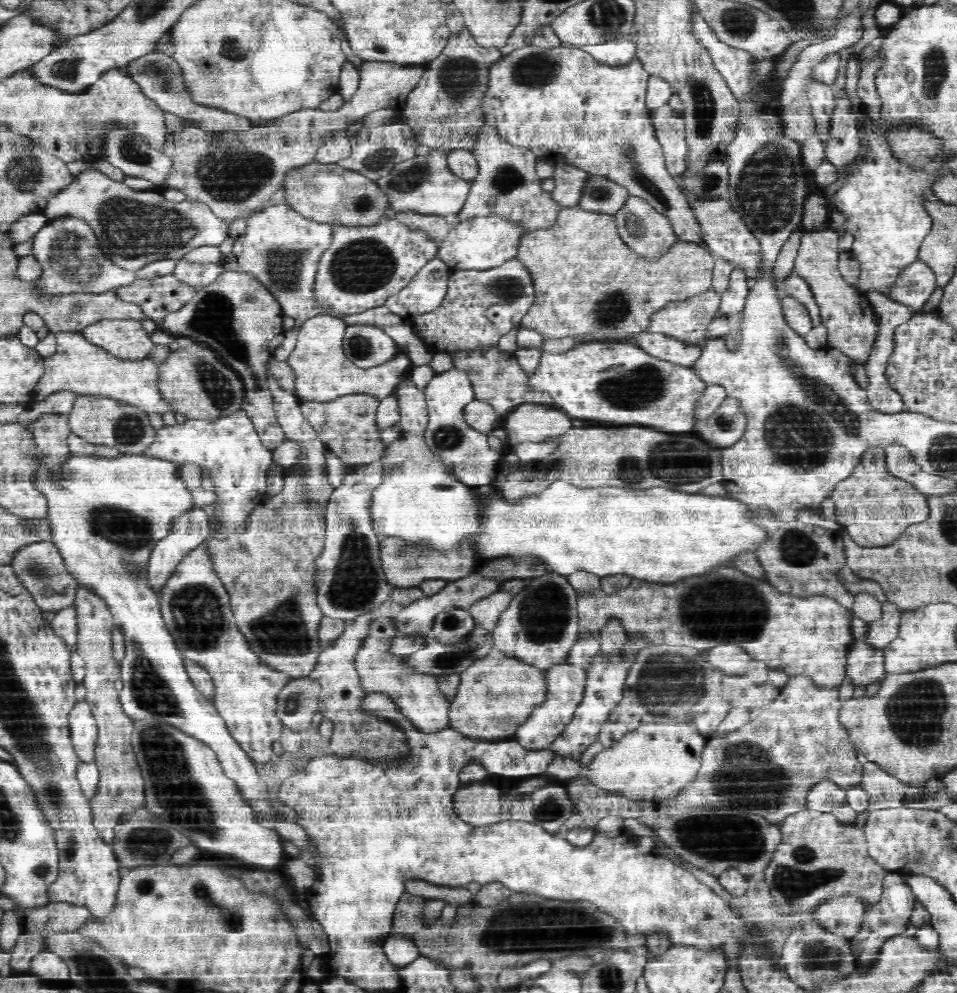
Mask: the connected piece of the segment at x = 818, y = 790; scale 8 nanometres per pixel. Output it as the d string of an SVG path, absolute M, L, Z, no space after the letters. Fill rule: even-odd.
M824 779L816 781L805 796L804 806L806 810L830 813L831 810L846 801L846 788Z

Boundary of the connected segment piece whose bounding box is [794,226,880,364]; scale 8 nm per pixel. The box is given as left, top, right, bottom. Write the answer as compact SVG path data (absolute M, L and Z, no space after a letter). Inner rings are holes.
M831 226L824 227L820 232L805 231L794 270L811 283L810 288L818 303L821 320L827 328L828 347L838 349L855 362L864 364L872 355L879 338L880 319L868 296L858 292L840 273L839 237L839 232Z

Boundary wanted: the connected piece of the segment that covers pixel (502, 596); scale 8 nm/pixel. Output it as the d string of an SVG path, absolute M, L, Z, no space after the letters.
M496 590L488 594L488 596L479 598L472 606L469 606L467 613L472 616L476 626L481 626L491 633L495 627L497 618L506 608L510 599L510 594Z

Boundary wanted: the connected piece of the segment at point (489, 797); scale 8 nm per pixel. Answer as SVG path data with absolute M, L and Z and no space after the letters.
M476 781L464 784L460 790L456 792L456 810L460 812L462 820L476 820L476 824L490 824L492 820L500 820L502 810L500 809L500 790L494 784L488 784L486 781Z

